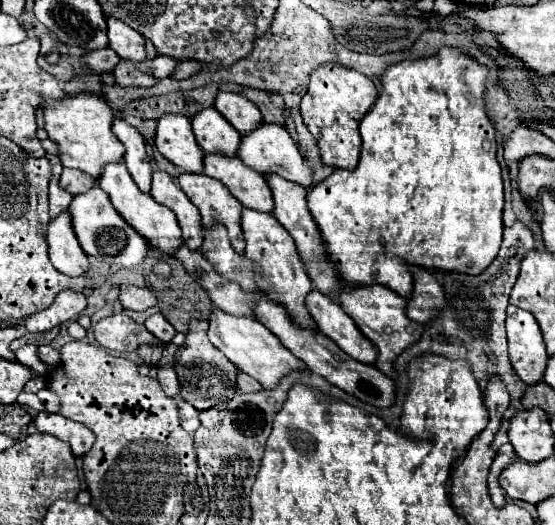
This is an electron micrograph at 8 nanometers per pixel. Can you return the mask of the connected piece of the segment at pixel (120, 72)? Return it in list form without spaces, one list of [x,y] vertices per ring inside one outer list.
[[[121,60],[117,64],[117,68],[113,70],[115,74],[115,82],[119,86],[153,86],[157,82],[155,76],[143,72],[139,68],[141,62],[129,62],[129,60]]]

